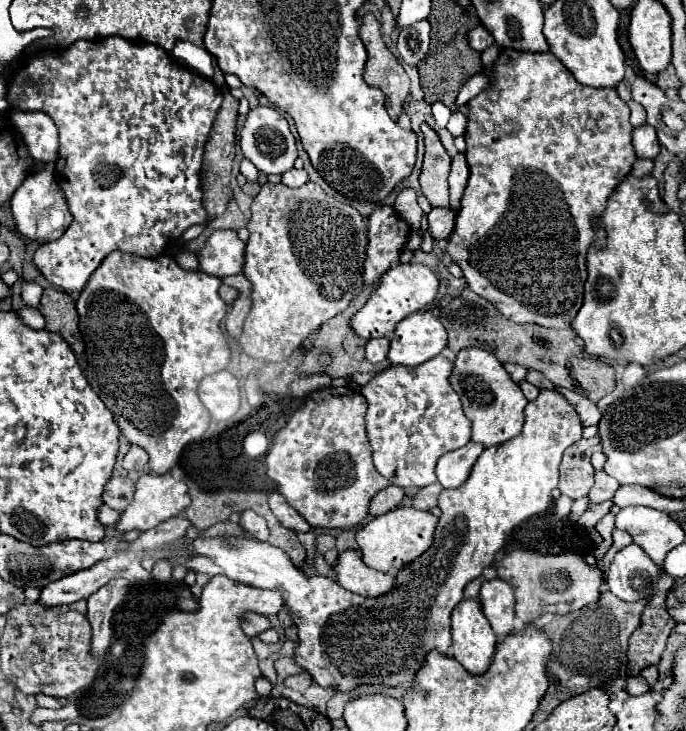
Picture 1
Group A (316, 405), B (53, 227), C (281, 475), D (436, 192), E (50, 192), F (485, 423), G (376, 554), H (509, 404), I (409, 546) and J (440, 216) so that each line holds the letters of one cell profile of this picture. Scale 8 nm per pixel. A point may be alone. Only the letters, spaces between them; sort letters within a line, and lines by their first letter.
A C
B E
D
F H
G I
J

